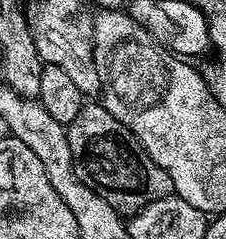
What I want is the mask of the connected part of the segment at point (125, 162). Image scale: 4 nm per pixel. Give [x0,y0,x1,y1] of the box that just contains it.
[66,103,165,215]

